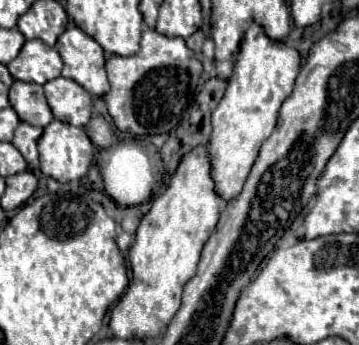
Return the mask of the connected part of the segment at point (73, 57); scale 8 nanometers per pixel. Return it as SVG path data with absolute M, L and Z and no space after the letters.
M79 27L67 29L53 47L63 59L63 77L73 79L91 95L105 95L109 81L105 73L103 49Z

